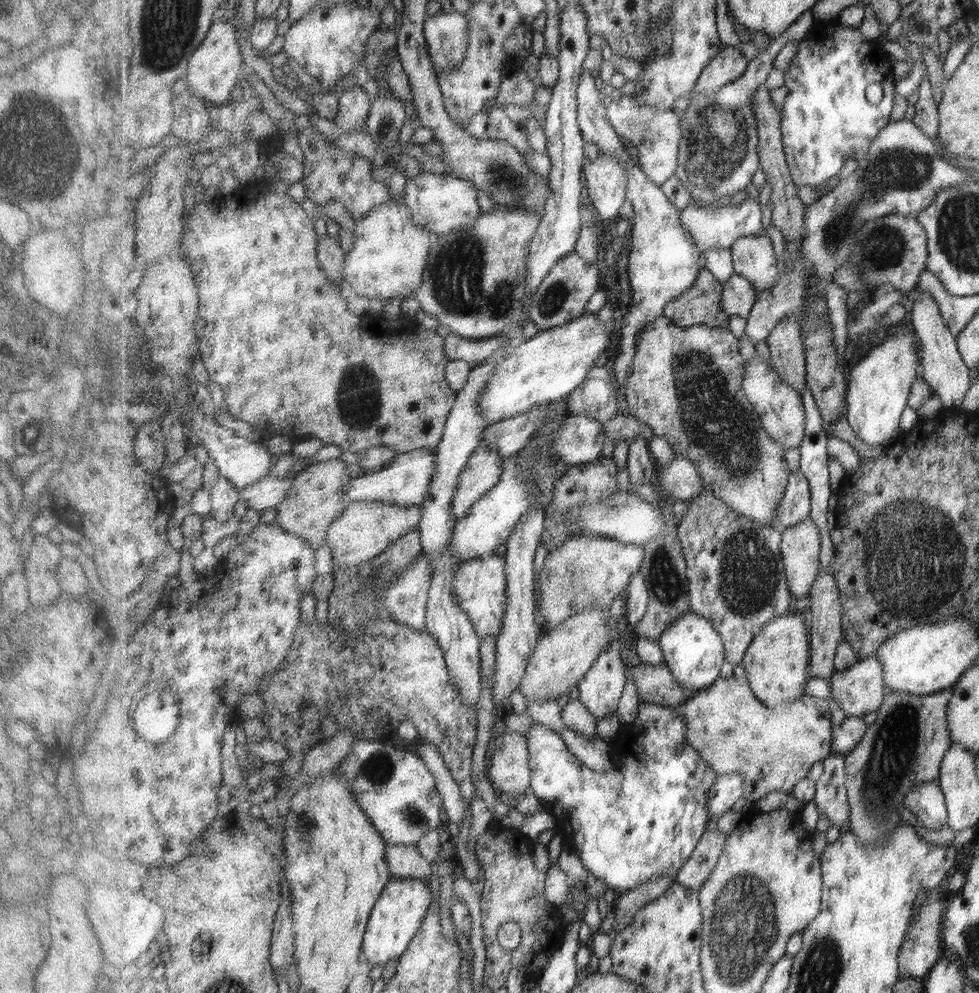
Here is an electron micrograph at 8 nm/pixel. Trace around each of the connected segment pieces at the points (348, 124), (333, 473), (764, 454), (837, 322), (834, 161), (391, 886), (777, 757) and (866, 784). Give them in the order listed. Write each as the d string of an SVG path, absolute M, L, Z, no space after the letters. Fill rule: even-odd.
M355 85L342 93L337 93L340 100L340 111L334 121L338 132L357 131L362 122L370 115L372 96L362 86Z
M331 459L313 464L301 471L294 479L294 485L290 486L287 498L274 508L276 522L283 527L283 531L307 540L315 551L325 546L328 529L348 507L344 501L344 488L353 479L347 467L347 464L339 459Z
M660 316L647 326L644 326L638 342L638 354L635 355L632 364L632 373L628 378L627 387L627 406L629 414L639 420L642 424L651 428L653 434L657 437L664 438L674 451L675 455L683 456L691 460L699 469L701 477L704 480L704 486L710 488L719 498L722 498L731 508L738 511L739 514L751 518L753 522L757 522L761 526L772 527L778 516L778 506L783 500L784 492L787 490L789 477L789 466L785 460L784 446L776 442L763 428L759 413L755 412L755 408L751 405L750 399L747 398L746 392L743 390L743 381L746 373L746 364L743 356L739 352L739 338L732 334L729 329L723 327L712 327L709 325L693 325L684 326L670 318Z
M829 283L825 291L829 316L835 333L835 344L843 357L845 348L847 348L847 344L850 341L848 339L848 320L851 314L849 308L847 308L848 291L845 288L839 287L837 283Z
M814 21L811 30L800 42L799 54L787 68L785 84L788 94L782 104L781 130L786 159L794 183L800 186L825 185L829 178L839 176L841 166L847 160L861 160L869 152L879 133L892 121L896 101L895 82L891 59L881 47L881 41L867 40L862 30L843 25L841 22ZM880 84L883 98L880 103L871 104L867 100L867 88Z
M393 876L383 890L370 917L364 937L362 953L370 964L384 966L391 960L403 957L410 949L411 942L422 929L423 921L430 913L432 891L425 881L415 878Z
M730 677L719 678L709 689L694 692L679 709L682 709L683 718L686 719L686 741L702 754L702 758L719 775L740 772L745 780L742 798L753 803L775 791L791 793L798 782L807 778L815 762L824 761L832 753L834 724L827 699L807 694L772 708L757 697L747 680Z
M945 689L930 695L910 692L889 692L877 711L876 720L870 725L857 748L846 755L846 787L850 803L850 830L858 835L862 846L882 840L901 824L901 812L897 808L905 805L905 799L914 786L924 782L938 782L946 752L951 748L949 727L949 704L955 692Z

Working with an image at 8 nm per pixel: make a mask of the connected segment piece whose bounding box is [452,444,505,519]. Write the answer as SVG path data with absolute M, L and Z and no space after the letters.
M481 444L477 448L461 474L461 482L453 497L452 509L457 518L463 518L481 497L499 483L503 462L503 457L489 449L489 445Z

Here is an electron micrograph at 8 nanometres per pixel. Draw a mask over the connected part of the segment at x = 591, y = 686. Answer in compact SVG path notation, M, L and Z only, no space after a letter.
M615 639L611 643L611 647L606 649L599 655L596 663L591 668L590 672L579 682L578 690L580 691L579 699L583 701L583 704L588 708L589 712L592 712L597 719L605 718L605 716L611 716L611 714L617 714L618 706L622 700L623 691L627 687L627 664L623 662L621 658L621 639Z

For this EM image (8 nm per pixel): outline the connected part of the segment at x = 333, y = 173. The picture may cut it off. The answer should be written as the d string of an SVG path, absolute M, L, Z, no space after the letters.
M310 122L298 136L299 145L305 156L304 179L306 198L319 206L329 200L341 202L354 220L365 218L377 207L392 201L390 186L373 178L373 167L369 160L357 156L352 150L333 147L327 136Z

